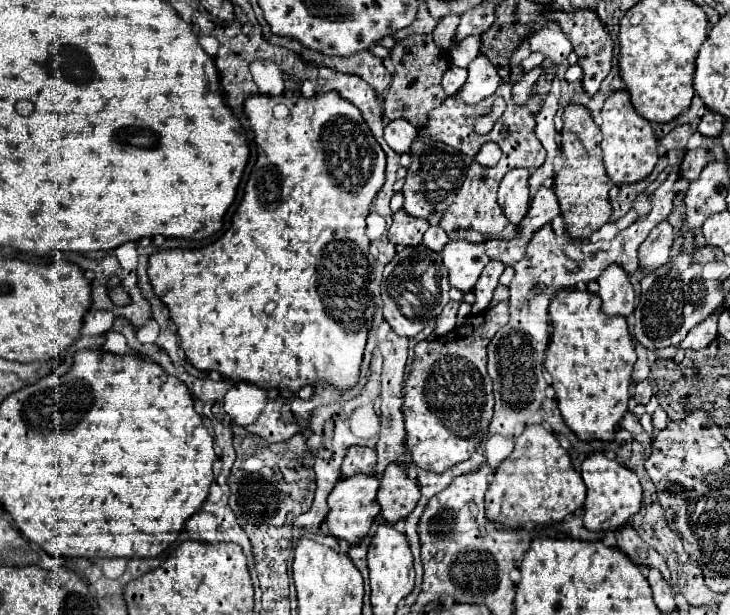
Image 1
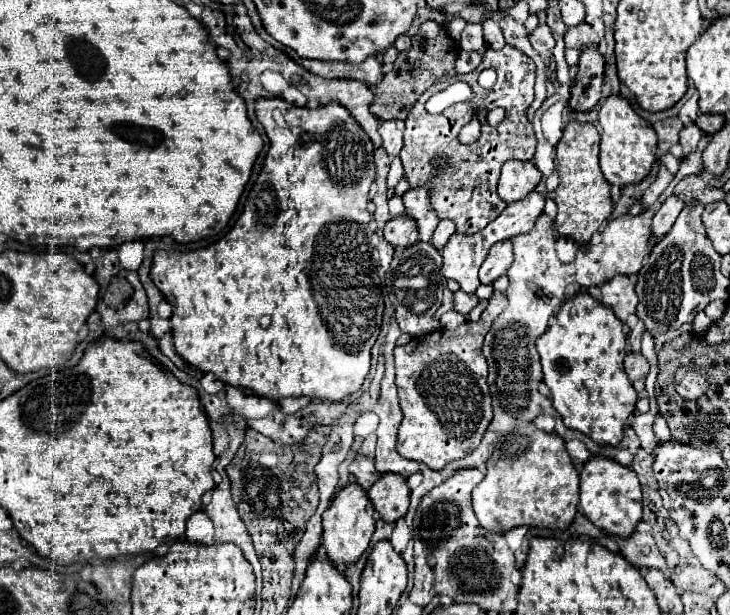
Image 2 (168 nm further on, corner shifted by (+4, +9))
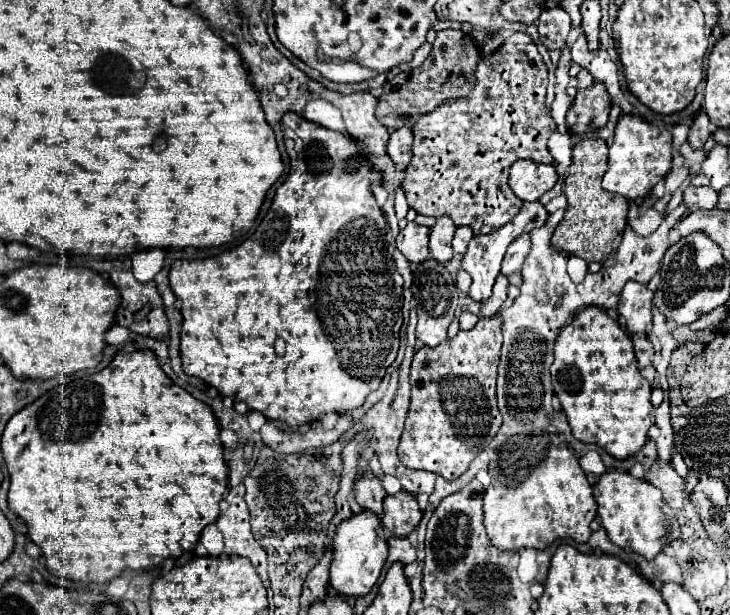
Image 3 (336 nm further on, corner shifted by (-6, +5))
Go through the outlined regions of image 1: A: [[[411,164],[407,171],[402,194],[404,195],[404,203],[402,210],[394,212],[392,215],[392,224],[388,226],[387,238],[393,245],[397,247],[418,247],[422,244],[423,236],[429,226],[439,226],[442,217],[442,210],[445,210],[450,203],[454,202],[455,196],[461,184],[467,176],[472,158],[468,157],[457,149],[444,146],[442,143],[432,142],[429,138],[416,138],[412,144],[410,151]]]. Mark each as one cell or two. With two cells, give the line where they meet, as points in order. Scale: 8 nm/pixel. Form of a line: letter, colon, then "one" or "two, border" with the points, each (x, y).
A: two, border (401, 210), (406, 214), (423, 218), (430, 225)

